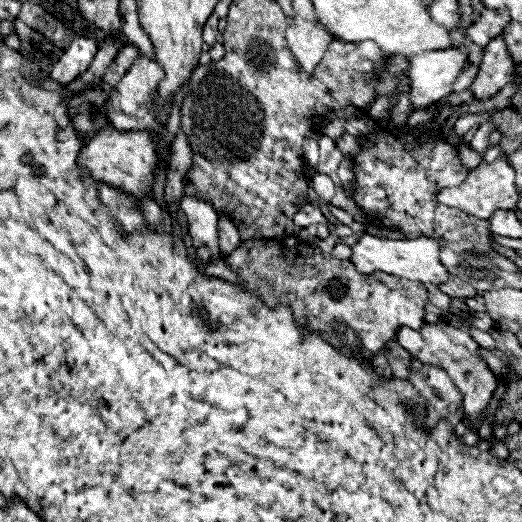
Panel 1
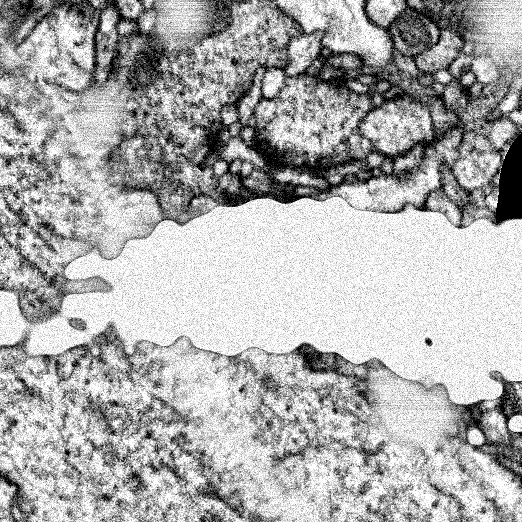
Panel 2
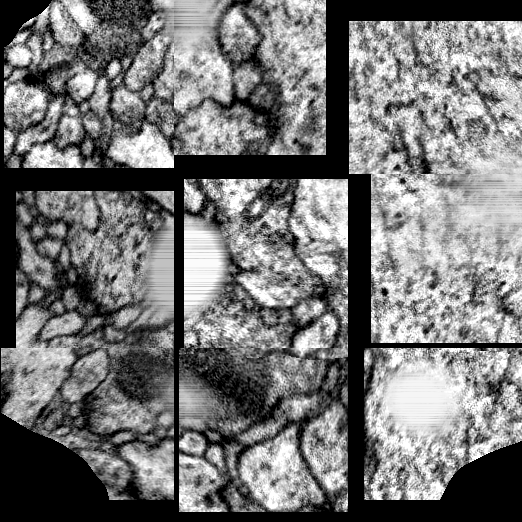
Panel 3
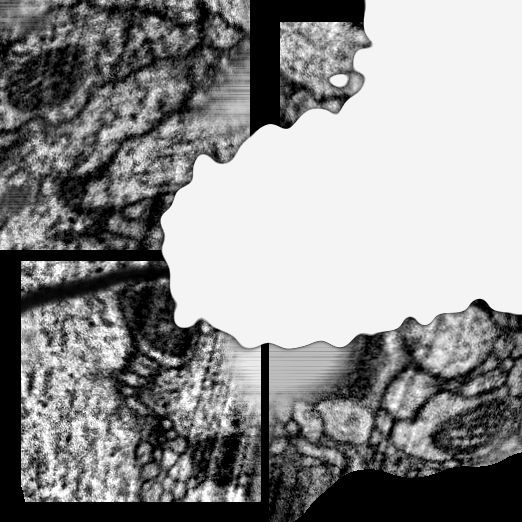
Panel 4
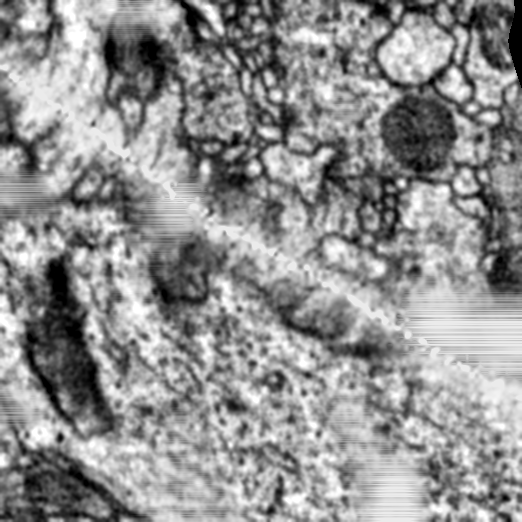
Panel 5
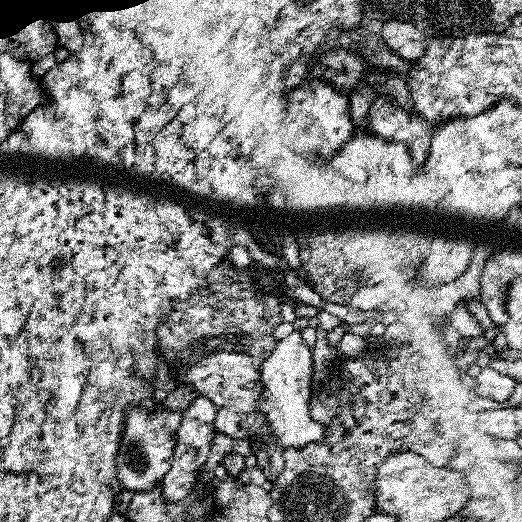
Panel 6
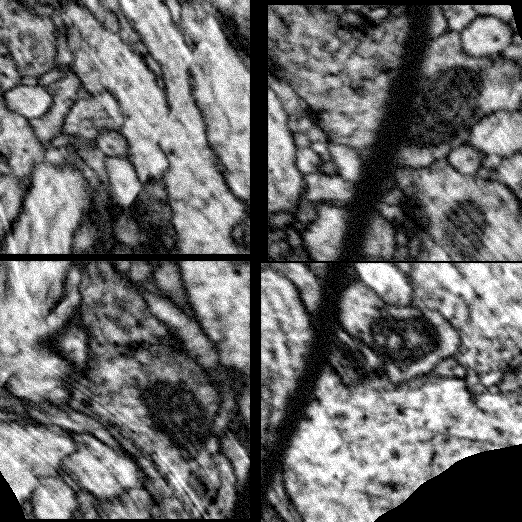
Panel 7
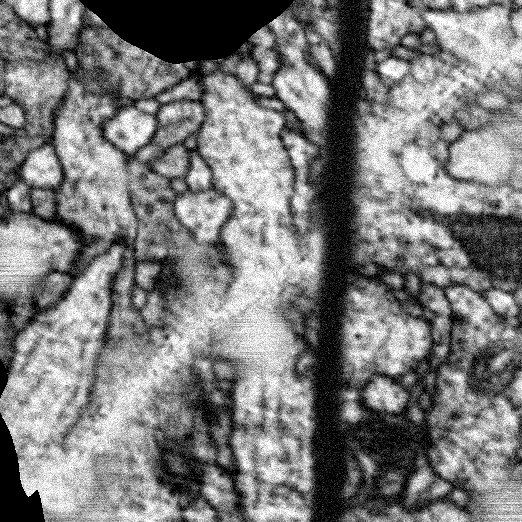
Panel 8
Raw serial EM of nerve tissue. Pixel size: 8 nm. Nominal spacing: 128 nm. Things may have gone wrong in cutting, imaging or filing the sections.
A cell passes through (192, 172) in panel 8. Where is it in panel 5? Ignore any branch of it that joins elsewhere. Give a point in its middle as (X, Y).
(132, 107)

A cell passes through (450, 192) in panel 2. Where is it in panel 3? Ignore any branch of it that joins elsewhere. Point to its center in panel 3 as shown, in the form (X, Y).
(43, 132)

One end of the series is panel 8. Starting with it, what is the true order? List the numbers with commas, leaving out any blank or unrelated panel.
8, 7, 4, 5, 6, 1, 3, 2

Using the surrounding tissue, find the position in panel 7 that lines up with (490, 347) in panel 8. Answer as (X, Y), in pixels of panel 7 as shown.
(449, 216)

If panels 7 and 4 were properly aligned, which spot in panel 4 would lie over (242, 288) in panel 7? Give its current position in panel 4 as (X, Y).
(190, 152)

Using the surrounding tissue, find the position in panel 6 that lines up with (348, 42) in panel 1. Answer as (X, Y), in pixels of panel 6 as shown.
(487, 310)

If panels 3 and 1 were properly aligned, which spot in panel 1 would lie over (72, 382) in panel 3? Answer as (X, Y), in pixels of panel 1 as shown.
(307, 14)

